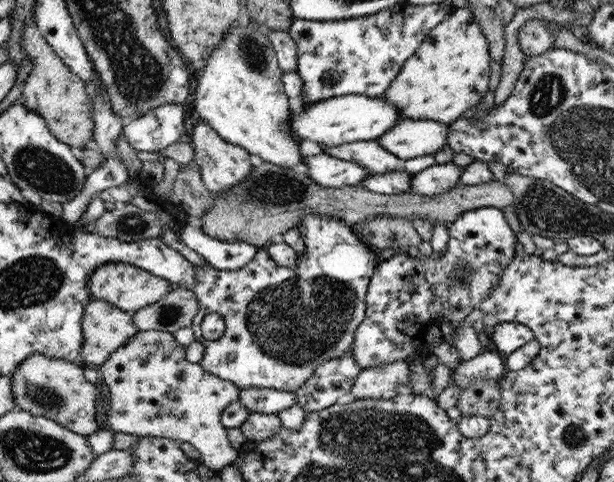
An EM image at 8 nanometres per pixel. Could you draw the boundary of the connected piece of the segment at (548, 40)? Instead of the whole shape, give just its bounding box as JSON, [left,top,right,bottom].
[517,17,553,62]

